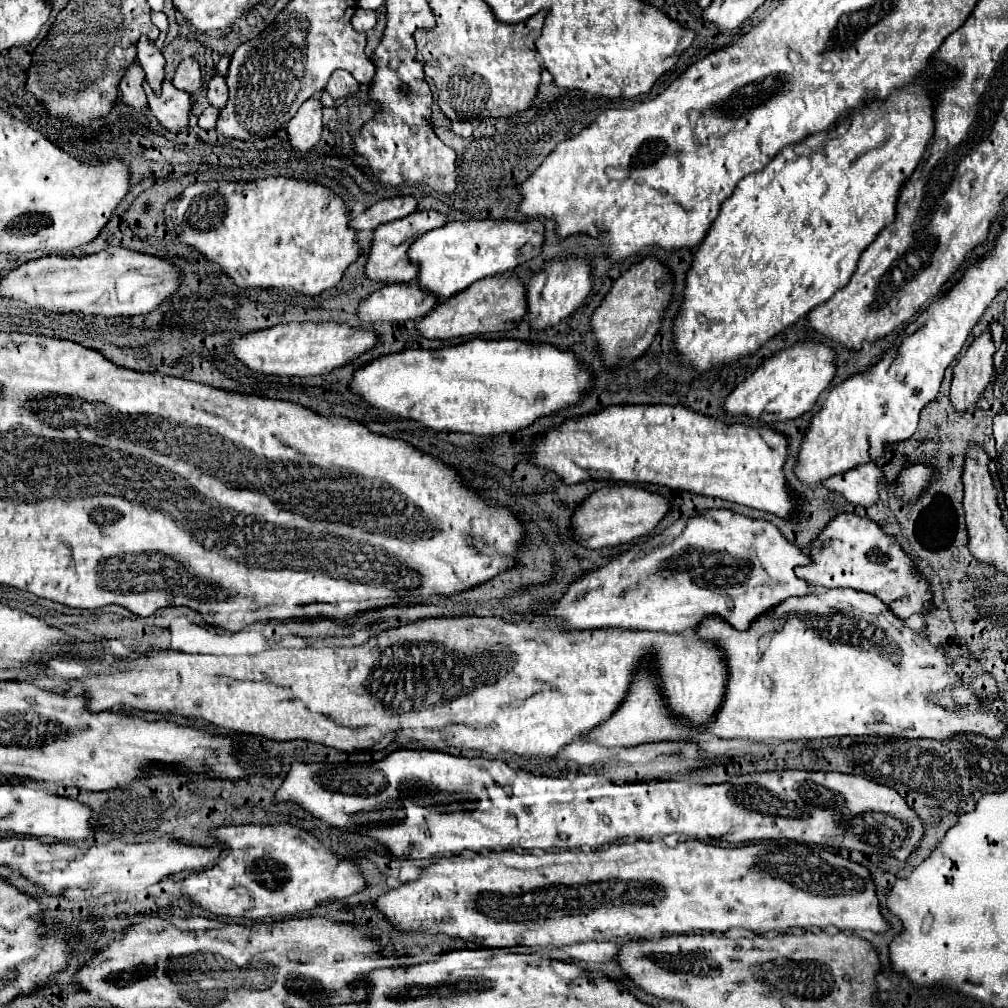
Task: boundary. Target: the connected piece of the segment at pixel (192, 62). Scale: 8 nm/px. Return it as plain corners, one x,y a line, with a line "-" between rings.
183,59
181,65
177,67
175,71
175,77
173,77
173,87
189,93
189,95
195,95
195,91
201,87
201,69
199,69
199,63
197,59

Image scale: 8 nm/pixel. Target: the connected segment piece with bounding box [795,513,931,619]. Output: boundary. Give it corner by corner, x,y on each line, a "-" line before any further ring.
839,513
833,517
813,539
811,545
803,549
811,557
811,563
795,567
795,575
817,587
849,587
857,591
867,591
879,597
891,613
899,619
907,619
913,613
925,613
931,591
923,577
913,569
911,559
901,551
899,543
883,533
883,529
859,515

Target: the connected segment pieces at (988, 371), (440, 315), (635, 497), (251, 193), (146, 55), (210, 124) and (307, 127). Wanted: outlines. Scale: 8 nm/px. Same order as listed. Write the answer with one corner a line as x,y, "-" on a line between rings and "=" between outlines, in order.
983,333
973,339
969,349
957,361
949,391
949,401
955,411
963,413
981,399
993,377
993,353
995,345
991,341
991,333
=
509,275
489,277
475,281
465,291
449,297
441,305
433,307
421,321
415,323
415,329
425,339
455,339
455,337
481,337
487,333
503,333
513,327
525,315
525,287
519,279
=
611,485
593,491
571,515
571,533
577,545
587,549
617,547
629,543
641,535
649,535
653,527
663,519
669,505
661,495
649,493
635,485
=
267,177
243,183
195,183
177,199
165,205
165,229
175,233
201,257
219,269
241,289
291,289
301,295
319,295
343,277
343,271
357,259
355,231
347,227
349,213
343,201
323,185
311,185
287,177
=
141,37
137,43
137,59
145,71
145,81
159,95
163,81
163,67
165,67
165,59
161,51
147,37
=
207,107
207,109
199,115
199,127
201,127
201,129
215,129
217,115
219,115
219,111
215,111
213,107
=
313,99
311,101
305,101
297,115
289,121
287,125
287,135
289,135
289,143
293,147
293,151
297,153
307,153
311,151
317,141
321,139
321,103
319,99

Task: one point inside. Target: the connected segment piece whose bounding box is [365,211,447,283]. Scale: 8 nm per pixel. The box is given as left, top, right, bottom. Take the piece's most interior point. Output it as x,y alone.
387,263

